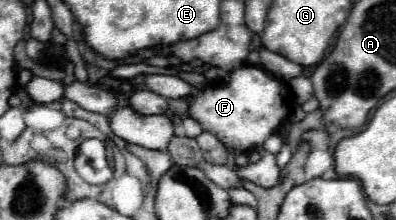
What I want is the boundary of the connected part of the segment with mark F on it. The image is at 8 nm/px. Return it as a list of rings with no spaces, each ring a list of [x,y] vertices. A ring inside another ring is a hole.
[[[243,65],[237,71],[231,71],[227,83],[223,83],[219,87],[205,87],[205,89],[201,89],[193,97],[193,103],[189,107],[189,117],[199,121],[205,131],[217,135],[217,139],[221,139],[221,143],[225,143],[227,151],[247,153],[253,147],[261,147],[269,139],[269,135],[279,131],[279,127],[285,123],[285,119],[289,115],[289,107],[291,107],[291,91],[289,91],[285,81],[273,77],[263,67]]]

